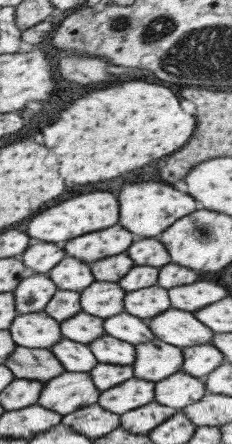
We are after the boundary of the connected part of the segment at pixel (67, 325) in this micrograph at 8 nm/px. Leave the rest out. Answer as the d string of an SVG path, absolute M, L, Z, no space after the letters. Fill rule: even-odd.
M80 311L76 315L60 321L59 325L62 337L76 341L76 343L90 343L92 339L98 339L100 335L104 335L102 321L103 319L98 319L94 315L86 315Z

